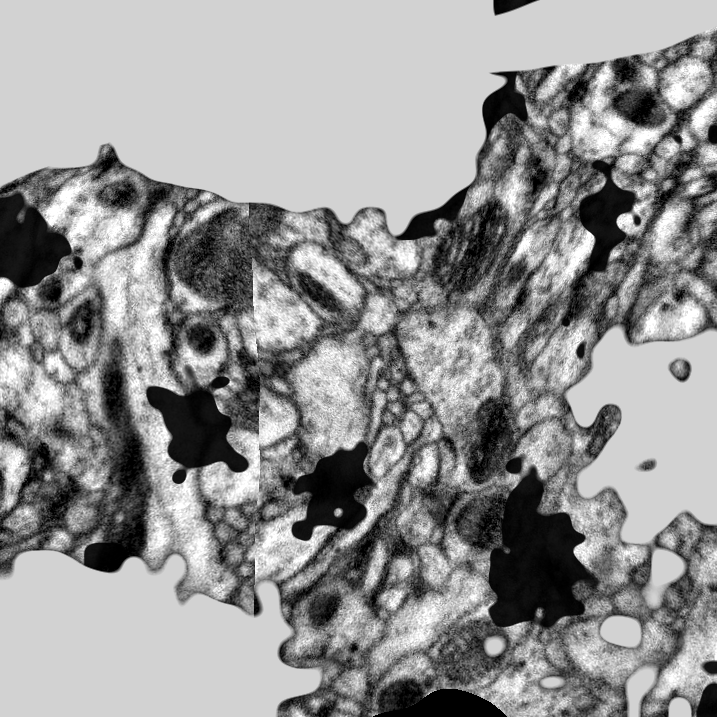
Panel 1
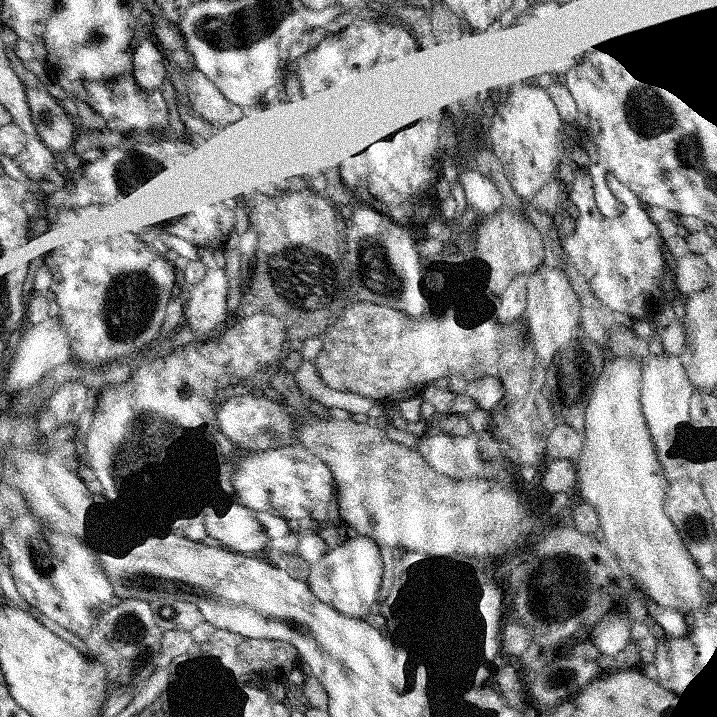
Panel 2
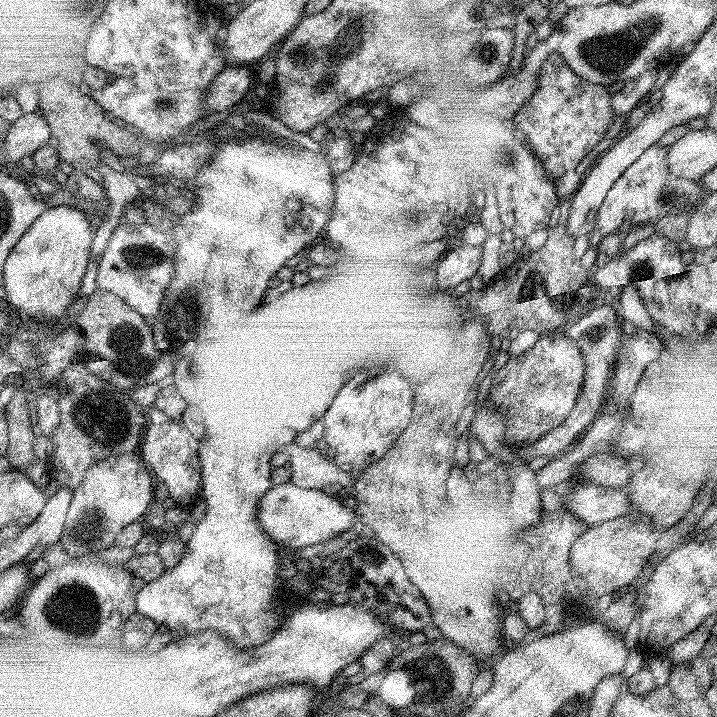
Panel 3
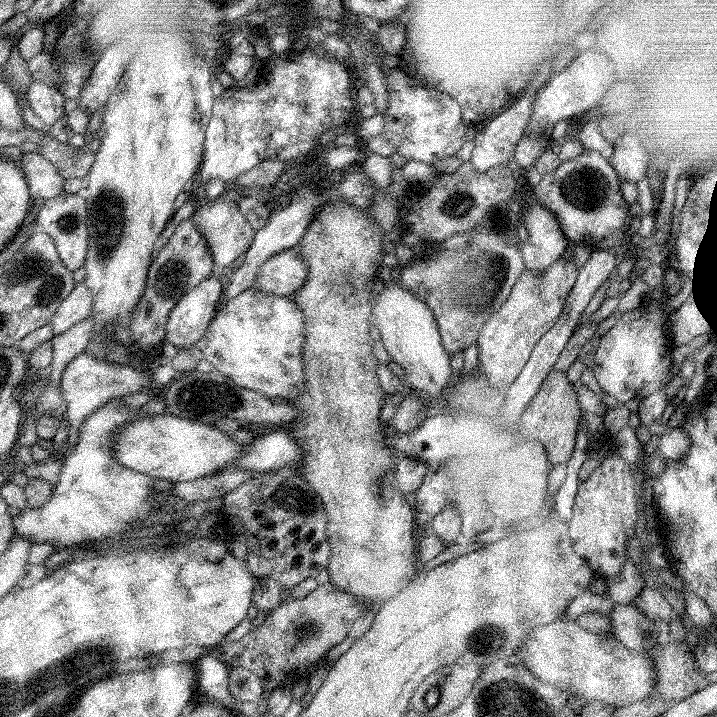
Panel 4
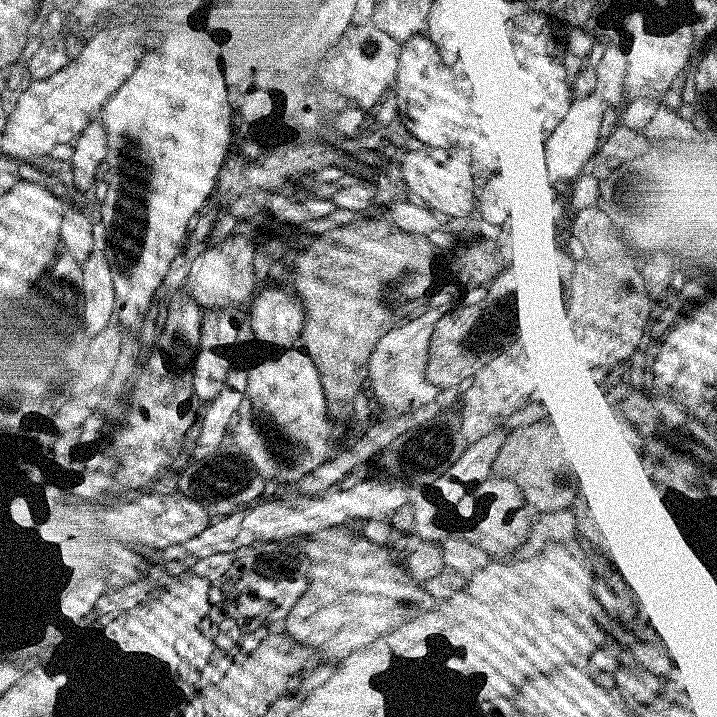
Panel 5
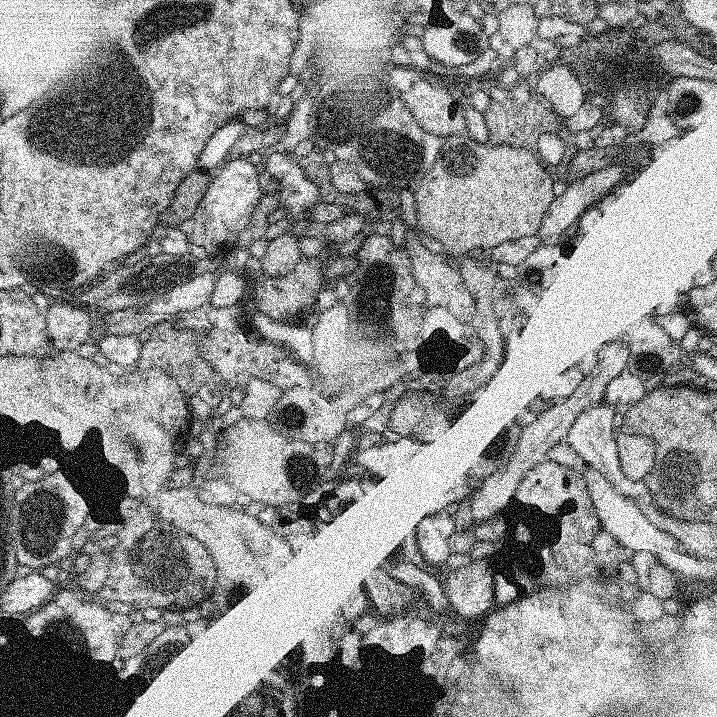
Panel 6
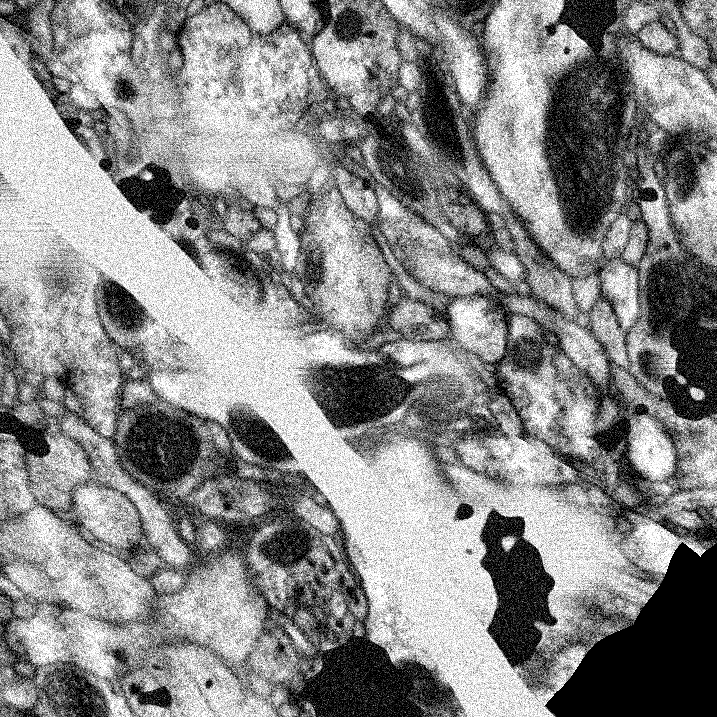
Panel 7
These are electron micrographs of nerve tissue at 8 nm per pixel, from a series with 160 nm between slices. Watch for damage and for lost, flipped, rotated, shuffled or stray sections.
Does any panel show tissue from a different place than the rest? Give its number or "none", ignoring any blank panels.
6

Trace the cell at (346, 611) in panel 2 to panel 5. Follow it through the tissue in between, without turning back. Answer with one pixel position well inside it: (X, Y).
(158, 520)

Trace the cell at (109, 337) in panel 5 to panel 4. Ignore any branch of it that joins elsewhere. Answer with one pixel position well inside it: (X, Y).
(78, 306)

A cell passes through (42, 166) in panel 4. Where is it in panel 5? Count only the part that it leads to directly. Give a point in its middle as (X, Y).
(77, 234)

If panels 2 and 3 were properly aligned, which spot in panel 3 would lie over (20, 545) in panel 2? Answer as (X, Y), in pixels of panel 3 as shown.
(161, 238)

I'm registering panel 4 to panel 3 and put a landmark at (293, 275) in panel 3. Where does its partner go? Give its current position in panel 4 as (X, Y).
(186, 203)

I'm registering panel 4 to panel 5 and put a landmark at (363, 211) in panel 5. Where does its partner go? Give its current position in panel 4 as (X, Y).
(331, 167)

